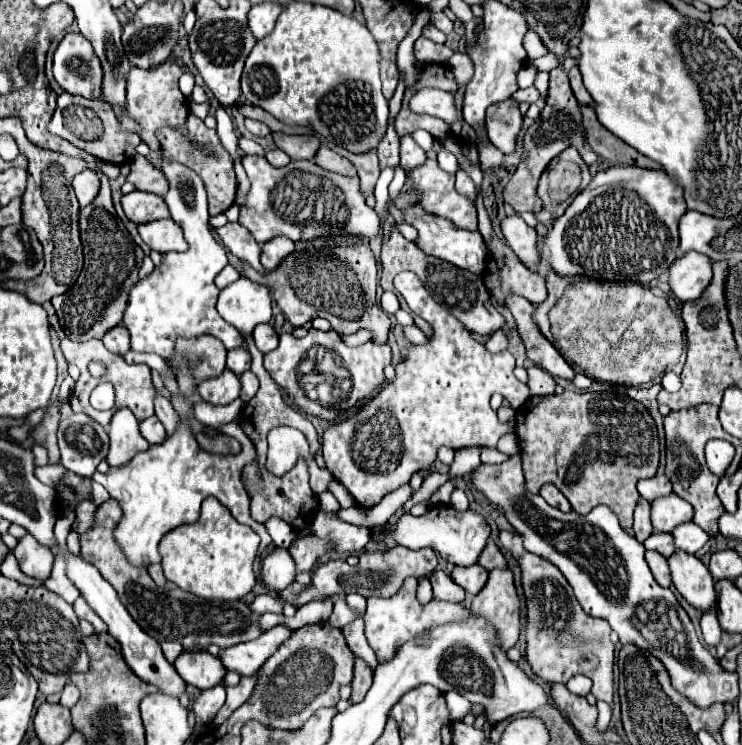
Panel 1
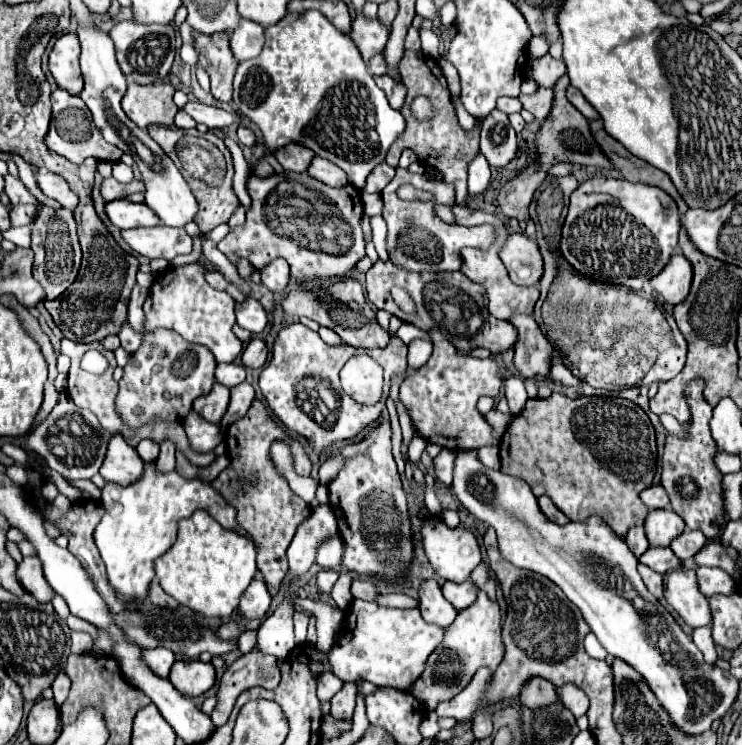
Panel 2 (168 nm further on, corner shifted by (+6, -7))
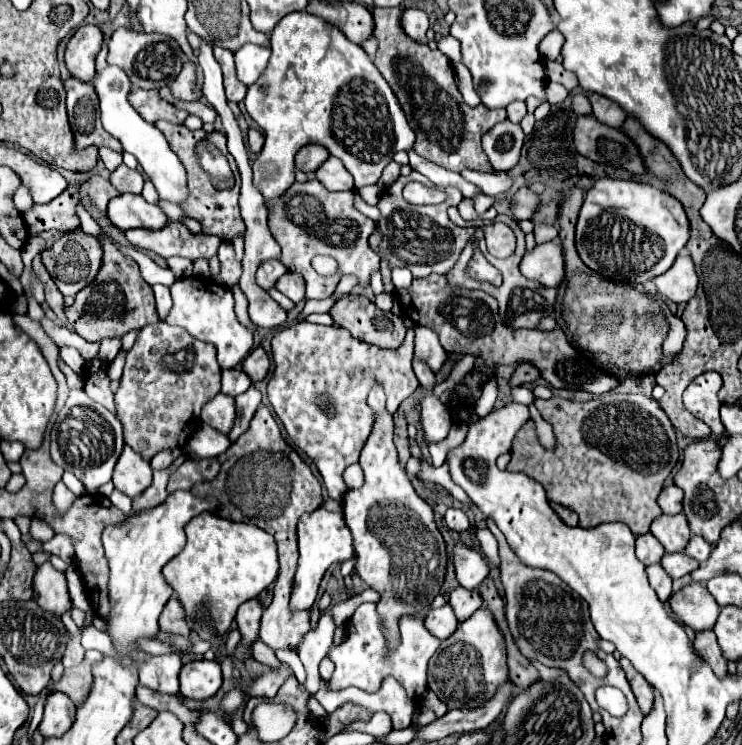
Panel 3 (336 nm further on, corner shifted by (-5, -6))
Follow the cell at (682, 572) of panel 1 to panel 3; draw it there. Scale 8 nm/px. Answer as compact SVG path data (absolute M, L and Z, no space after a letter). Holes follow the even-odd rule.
M701 583L689 585L683 591L671 595L669 605L675 617L697 633L713 629L719 617L719 605L715 603L715 599L711 599L709 591Z

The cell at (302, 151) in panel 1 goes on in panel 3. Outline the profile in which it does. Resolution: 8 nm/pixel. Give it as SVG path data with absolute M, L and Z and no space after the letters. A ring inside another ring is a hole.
M305 145L299 149L295 157L295 165L305 173L313 173L317 171L319 165L323 165L323 161L327 161L327 157L329 157L329 151L323 145Z

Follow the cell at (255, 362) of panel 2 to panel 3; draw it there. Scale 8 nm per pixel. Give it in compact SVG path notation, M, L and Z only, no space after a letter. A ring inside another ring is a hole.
M255 347L241 363L241 369L247 373L247 377L251 377L251 383L257 383L261 379L265 379L267 371L269 371L269 355L263 351L263 347Z

